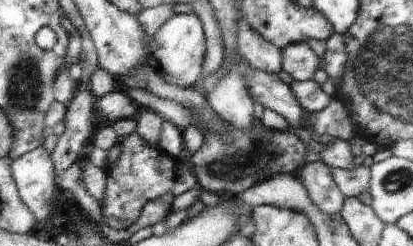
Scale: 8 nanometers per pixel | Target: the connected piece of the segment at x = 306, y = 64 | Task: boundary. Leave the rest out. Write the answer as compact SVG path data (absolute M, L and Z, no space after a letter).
M305 41L291 43L281 49L282 69L287 71L294 81L313 79L315 71L322 66L322 60Z

